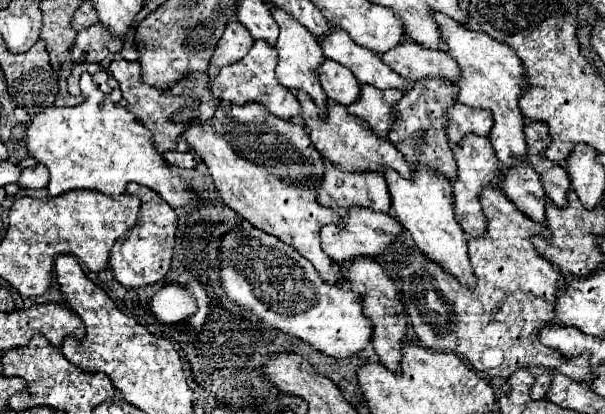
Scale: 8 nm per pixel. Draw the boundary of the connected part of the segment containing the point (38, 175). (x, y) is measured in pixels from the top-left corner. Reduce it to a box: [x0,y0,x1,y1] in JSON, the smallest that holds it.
[18,164,48,188]

